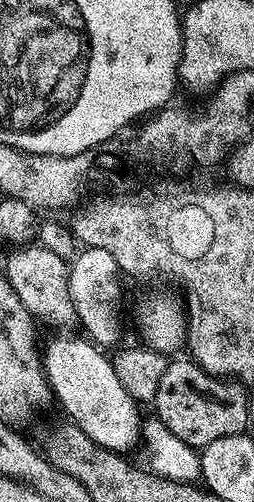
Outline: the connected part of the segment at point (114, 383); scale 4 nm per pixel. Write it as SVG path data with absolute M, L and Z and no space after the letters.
M87 338L81 339L52 339L48 343L48 348L42 351L42 366L44 374L48 376L48 386L51 394L56 395L60 402L60 407L65 411L67 418L80 426L86 434L99 445L108 451L124 453L124 450L132 442L139 440L142 435L142 418L136 410L138 404L135 399L131 399L122 389L122 381L118 381L118 373L114 373L111 358L97 344Z

